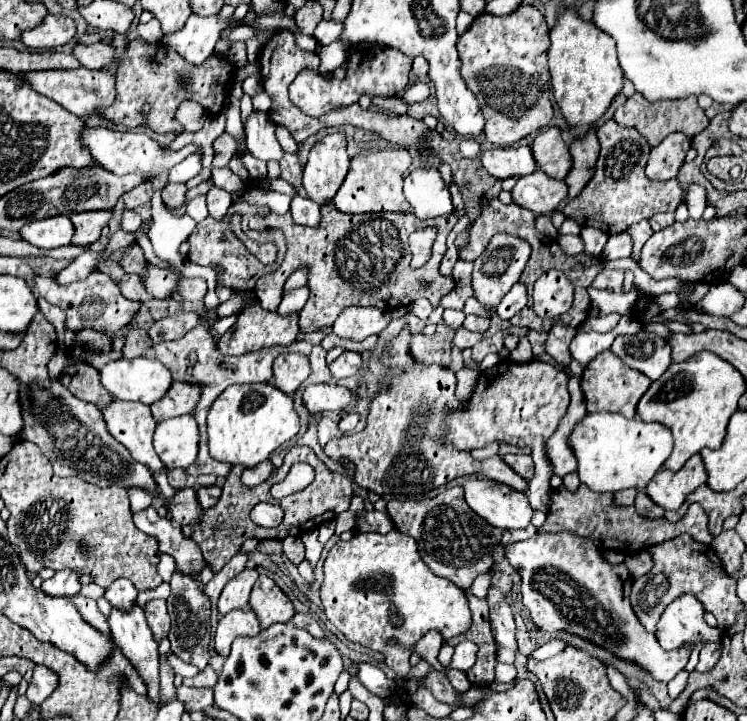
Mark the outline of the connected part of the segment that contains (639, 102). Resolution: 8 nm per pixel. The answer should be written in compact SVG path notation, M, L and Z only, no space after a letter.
M635 93L631 99L627 99L627 103L623 107L619 107L615 111L615 117L613 117L619 125L625 125L625 127L633 127L637 129L651 147L659 145L669 133L685 133L687 139L691 141L695 135L699 135L707 125L709 125L709 119L707 115L703 113L703 109L699 109L697 105L697 97L687 97L687 99L675 99L675 101L655 101L655 103L649 103L643 95Z

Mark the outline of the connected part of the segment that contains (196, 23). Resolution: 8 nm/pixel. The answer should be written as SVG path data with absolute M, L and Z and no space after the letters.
M191 15L183 25L183 29L171 35L165 35L163 43L173 47L189 63L199 65L213 53L215 43L221 37L221 31L237 25L245 25L245 19L235 19L235 17L223 19L219 15L213 15L213 17Z

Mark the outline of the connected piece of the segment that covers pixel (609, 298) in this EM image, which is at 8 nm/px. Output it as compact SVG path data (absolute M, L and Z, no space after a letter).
M589 287L589 297L591 301L597 303L599 311L603 315L611 315L611 313L619 313L621 317L623 315L629 315L635 301L637 301L637 293L631 291L631 293L609 293L609 291L595 291Z

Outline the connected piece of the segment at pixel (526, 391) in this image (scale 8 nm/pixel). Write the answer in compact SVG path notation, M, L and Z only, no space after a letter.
M501 361L493 369L483 371L479 383L469 399L469 405L451 417L445 425L449 429L445 441L461 451L483 447L491 441L505 441L515 447L529 447L535 461L534 477L528 482L525 494L534 510L547 513L551 504L551 463L545 455L545 441L555 433L561 417L569 407L567 373L545 361L513 363Z

